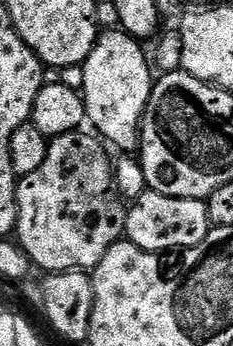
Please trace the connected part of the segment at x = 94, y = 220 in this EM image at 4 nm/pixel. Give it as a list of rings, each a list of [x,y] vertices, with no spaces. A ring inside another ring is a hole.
[[[73,130],[49,139],[50,147],[48,156],[44,156],[44,164],[40,164],[36,172],[28,172],[28,176],[21,178],[18,183],[16,242],[37,269],[39,266],[42,272],[92,270],[98,266],[108,248],[121,241],[124,235],[140,248],[144,248],[144,252],[160,255],[170,252],[166,250],[187,250],[200,244],[200,240],[208,236],[212,227],[203,199],[164,196],[149,188],[143,190],[142,195],[136,199],[138,210],[132,211],[126,222],[125,201],[117,188],[112,158],[110,162],[107,147],[101,139],[93,133],[90,134],[84,133],[84,130]]]

